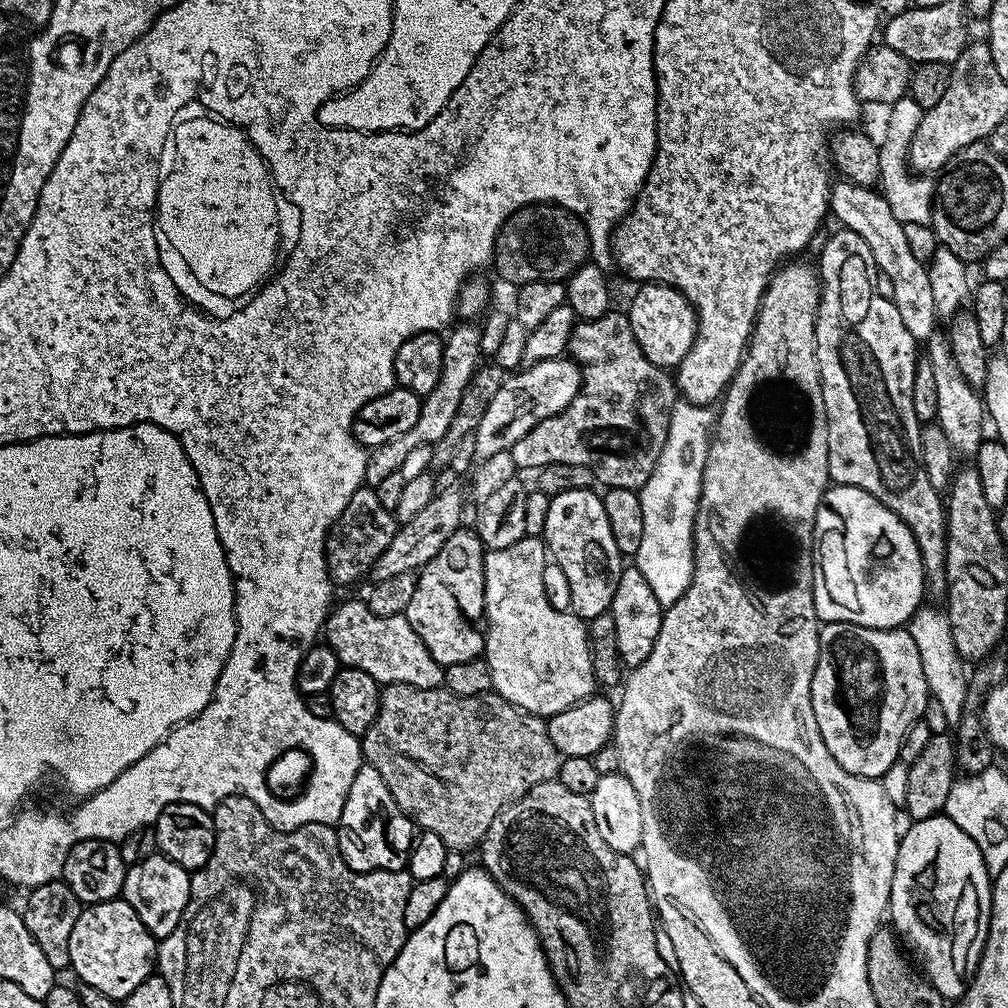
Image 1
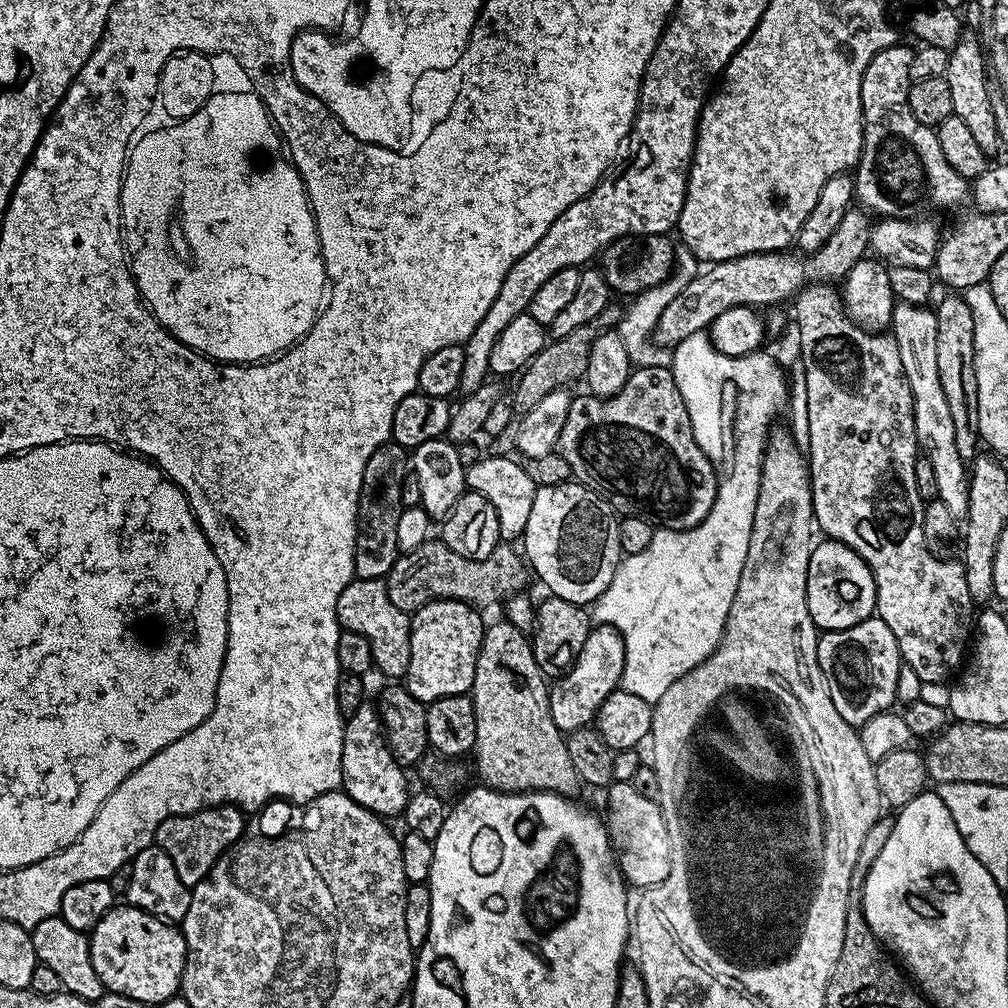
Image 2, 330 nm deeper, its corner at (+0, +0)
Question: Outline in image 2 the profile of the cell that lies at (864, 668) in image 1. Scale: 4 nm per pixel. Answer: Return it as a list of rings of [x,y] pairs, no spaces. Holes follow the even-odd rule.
[[[873,614],[868,619],[858,622],[849,628],[837,632],[825,631],[816,641],[818,650],[818,666],[822,666],[822,674],[830,686],[830,698],[838,709],[838,714],[846,718],[853,726],[861,726],[868,719],[874,718],[880,712],[887,712],[896,704],[898,690],[898,670],[901,666],[900,651],[894,634],[890,634],[890,626],[882,622],[879,616]]]

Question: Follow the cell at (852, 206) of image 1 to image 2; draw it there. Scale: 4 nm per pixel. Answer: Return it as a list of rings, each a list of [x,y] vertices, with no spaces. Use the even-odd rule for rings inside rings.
[[[897,303],[890,325],[891,335],[902,354],[902,370],[906,370],[906,382],[910,382],[910,394],[914,398],[914,430],[919,451],[934,470],[936,495],[946,502],[946,510],[958,518],[967,514],[969,469],[958,454],[958,442],[954,442],[954,421],[942,382],[938,382],[938,345],[936,314],[923,305]]]

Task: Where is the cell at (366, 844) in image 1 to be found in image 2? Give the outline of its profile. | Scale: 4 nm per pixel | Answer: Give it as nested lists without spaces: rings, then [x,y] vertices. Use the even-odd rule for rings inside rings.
[[[366,702],[354,710],[354,714],[344,722],[342,738],[342,788],[354,802],[366,810],[375,812],[381,818],[399,817],[407,806],[410,788],[404,777],[405,769],[390,754],[384,743],[384,729],[380,727],[377,705]]]

